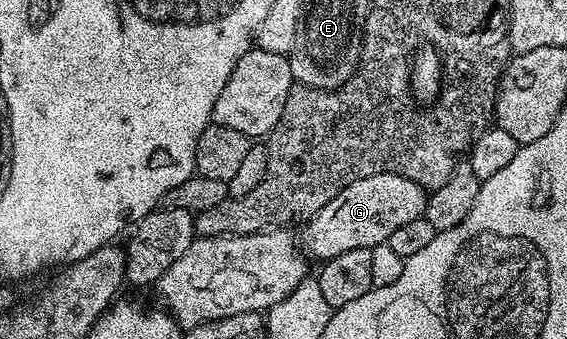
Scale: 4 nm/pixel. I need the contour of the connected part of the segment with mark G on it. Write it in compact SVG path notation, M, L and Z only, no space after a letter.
M384 173L375 174L371 177L359 178L358 181L351 182L346 189L342 189L333 197L330 202L315 212L302 235L302 245L305 252L317 260L333 259L339 253L344 253L349 249L374 248L378 244L387 243L390 235L401 225L406 225L409 221L414 221L423 216L427 207L427 192L425 188L417 185L413 179L402 177L400 174Z

